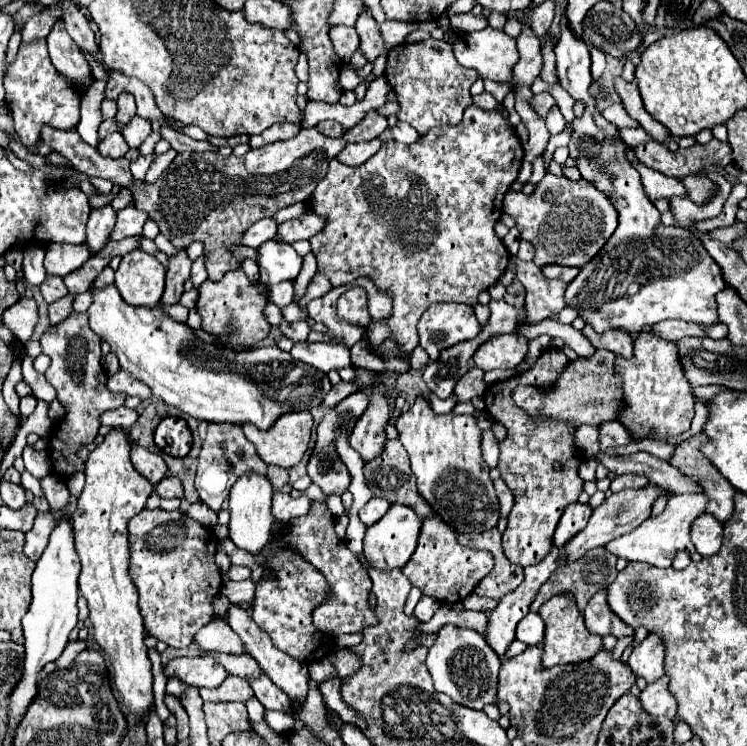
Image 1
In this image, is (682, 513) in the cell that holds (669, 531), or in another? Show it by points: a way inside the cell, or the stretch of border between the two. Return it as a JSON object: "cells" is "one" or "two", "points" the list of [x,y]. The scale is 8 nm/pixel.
{"cells":"one","points":[[672,522]]}

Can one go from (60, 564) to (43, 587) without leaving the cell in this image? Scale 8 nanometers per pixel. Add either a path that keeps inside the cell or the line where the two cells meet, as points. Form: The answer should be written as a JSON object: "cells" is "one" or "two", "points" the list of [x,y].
{"cells":"one","points":[[50,575]]}

